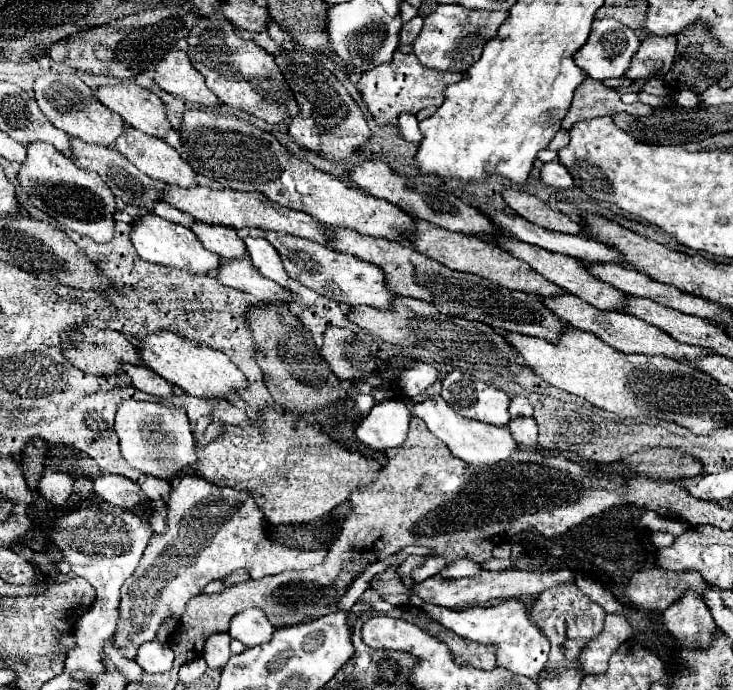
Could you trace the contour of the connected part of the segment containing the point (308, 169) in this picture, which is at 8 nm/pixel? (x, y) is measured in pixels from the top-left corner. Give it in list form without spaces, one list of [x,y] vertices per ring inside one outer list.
[[[189,108],[185,110],[177,132],[181,136],[183,150],[187,152],[185,160],[195,168],[195,172],[223,184],[225,188],[263,192],[269,200],[275,200],[281,206],[307,212],[315,220],[331,226],[351,226],[359,234],[367,236],[405,242],[403,234],[415,228],[413,218],[403,214],[403,210],[391,202],[345,186],[345,182],[337,180],[335,176],[325,174],[299,156],[291,154],[275,140],[273,134],[263,132],[247,120],[237,116],[223,116],[207,108]]]

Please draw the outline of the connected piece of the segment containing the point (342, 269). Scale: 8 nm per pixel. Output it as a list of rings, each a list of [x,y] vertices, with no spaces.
[[[265,230],[265,240],[273,248],[277,248],[277,252],[283,260],[283,266],[293,280],[301,282],[303,286],[315,290],[317,294],[321,294],[329,300],[335,300],[335,302],[341,302],[347,306],[365,304],[365,306],[375,306],[375,308],[385,310],[387,306],[391,306],[391,298],[395,298],[385,288],[383,272],[377,270],[375,266],[351,256],[351,254],[337,252],[337,250],[331,250],[319,242],[297,238],[291,234],[277,236],[277,232],[273,232],[273,230]]]

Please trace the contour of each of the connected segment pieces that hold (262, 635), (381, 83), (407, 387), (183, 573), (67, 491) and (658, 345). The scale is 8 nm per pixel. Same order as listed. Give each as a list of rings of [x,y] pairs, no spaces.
[[[247,608],[231,620],[229,636],[243,642],[247,648],[251,648],[269,642],[273,630],[275,628],[267,620],[267,616],[261,614],[259,608]]]
[[[401,50],[395,52],[397,54],[393,54],[389,64],[381,64],[375,70],[361,74],[359,80],[359,94],[379,126],[397,126],[397,116],[403,112],[417,114],[425,106],[441,106],[445,88],[463,78],[461,72],[441,72],[427,68],[415,58],[415,54],[405,54]]]
[[[413,362],[411,368],[401,370],[399,386],[407,396],[423,394],[437,380],[437,370],[425,362]]]
[[[187,474],[169,494],[165,532],[149,540],[137,570],[121,586],[115,648],[133,660],[143,642],[155,640],[167,616],[175,614],[179,618],[193,596],[211,580],[219,580],[233,570],[247,568],[251,578],[265,578],[285,570],[307,570],[325,562],[325,556],[323,552],[293,550],[273,542],[265,530],[263,514],[247,490],[219,488]]]
[[[43,468],[37,490],[43,498],[53,504],[63,504],[73,494],[73,478],[69,474],[57,472],[53,468]]]
[[[559,294],[559,296],[549,296],[549,298],[539,298],[557,318],[561,318],[563,322],[567,322],[573,328],[579,330],[587,330],[591,334],[595,334],[597,338],[601,338],[603,342],[607,342],[609,346],[613,346],[619,352],[627,352],[627,354],[645,354],[645,356],[667,356],[667,358],[675,358],[681,362],[689,362],[691,358],[699,358],[703,354],[709,354],[711,350],[699,350],[699,346],[683,346],[681,342],[675,342],[675,338],[671,338],[669,334],[663,334],[663,330],[643,322],[641,318],[635,318],[631,314],[625,312],[617,312],[617,310],[599,310],[589,306],[587,302],[583,302],[581,298],[575,298],[571,294]]]

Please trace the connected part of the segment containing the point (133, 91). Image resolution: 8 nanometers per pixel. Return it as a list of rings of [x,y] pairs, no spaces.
[[[137,84],[99,86],[93,92],[103,106],[119,114],[129,126],[145,134],[161,138],[171,130],[161,98]]]

